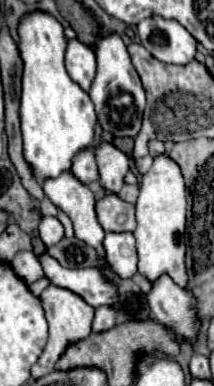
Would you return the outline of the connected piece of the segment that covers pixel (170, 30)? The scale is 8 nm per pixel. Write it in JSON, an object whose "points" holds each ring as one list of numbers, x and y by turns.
{"points":[[148,17,138,23,140,43,162,63,186,65,196,55,196,39,176,21]]}

